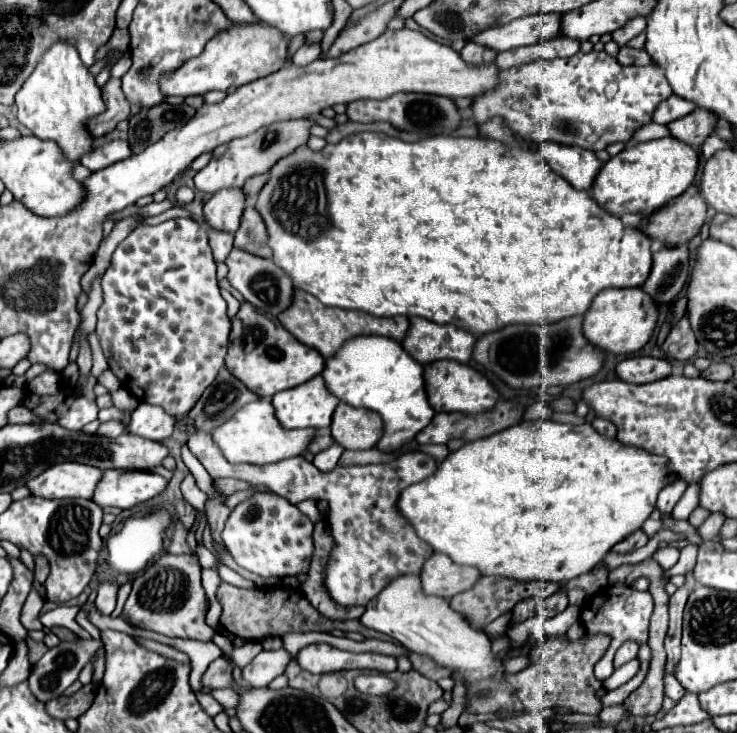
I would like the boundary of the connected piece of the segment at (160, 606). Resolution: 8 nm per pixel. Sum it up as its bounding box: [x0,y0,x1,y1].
[122,554,214,640]

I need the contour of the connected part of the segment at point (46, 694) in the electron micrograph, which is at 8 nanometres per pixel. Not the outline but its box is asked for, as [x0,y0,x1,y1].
[28,640,102,702]

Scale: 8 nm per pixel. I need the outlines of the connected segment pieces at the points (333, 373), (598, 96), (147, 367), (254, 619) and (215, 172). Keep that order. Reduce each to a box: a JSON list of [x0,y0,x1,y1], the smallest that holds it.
[[322,336,436,452],[474,52,672,152],[96,218,230,414],[216,582,336,642],[194,120,312,194]]

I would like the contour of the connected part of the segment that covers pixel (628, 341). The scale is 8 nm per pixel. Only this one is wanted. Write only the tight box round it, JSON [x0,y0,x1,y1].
[584,288,658,354]

